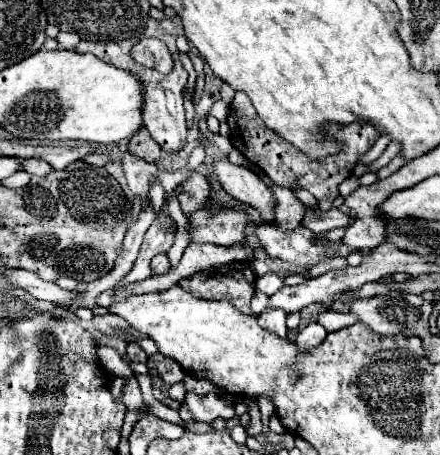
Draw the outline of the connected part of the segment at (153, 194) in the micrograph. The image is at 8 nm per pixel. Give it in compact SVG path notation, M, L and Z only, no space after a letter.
M151 181L151 189L149 189L149 199L155 207L157 217L161 217L161 207L163 207L163 197L165 197L165 189L159 181Z

